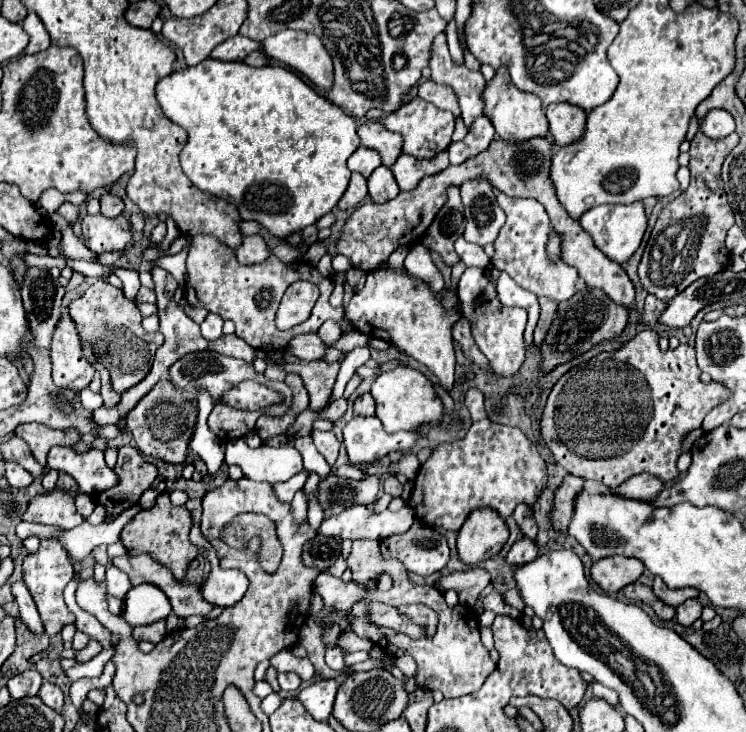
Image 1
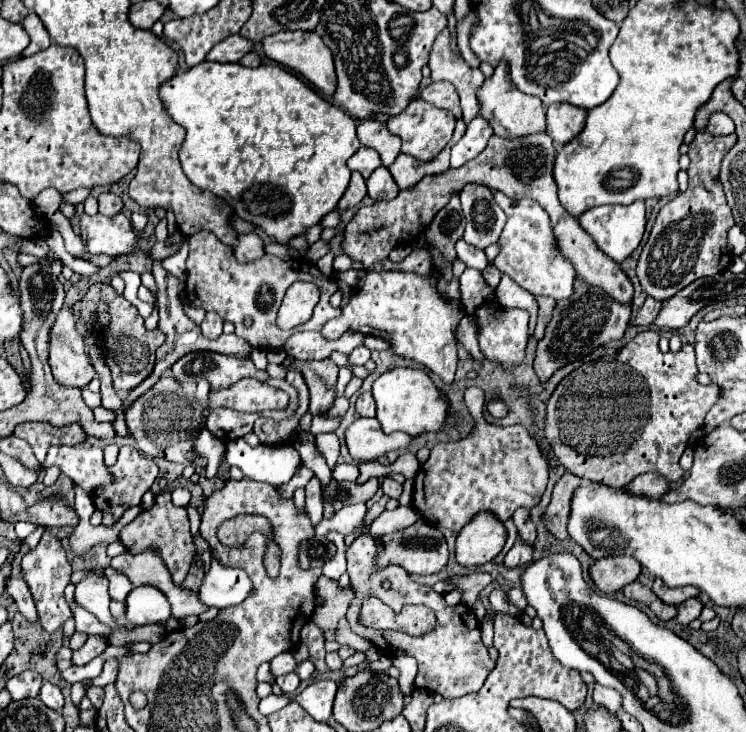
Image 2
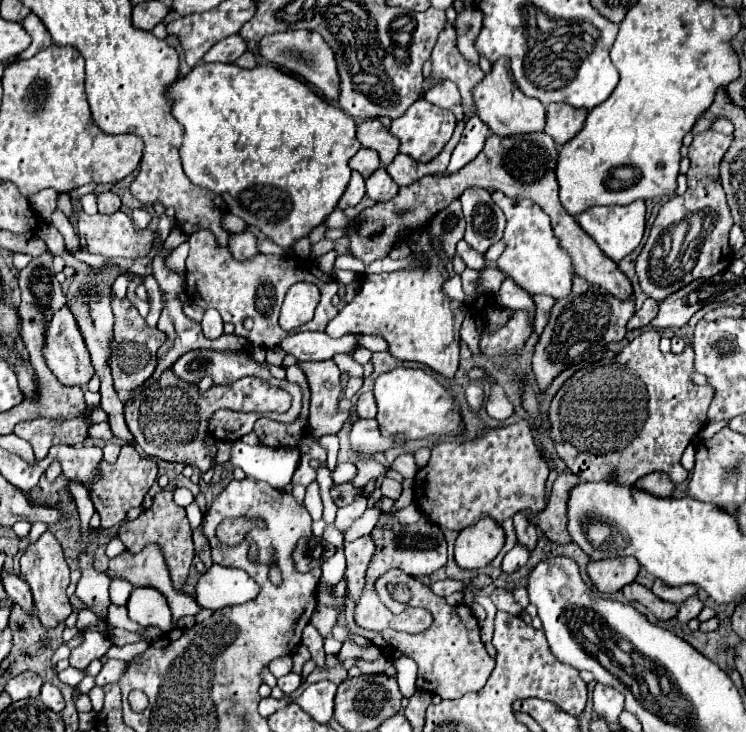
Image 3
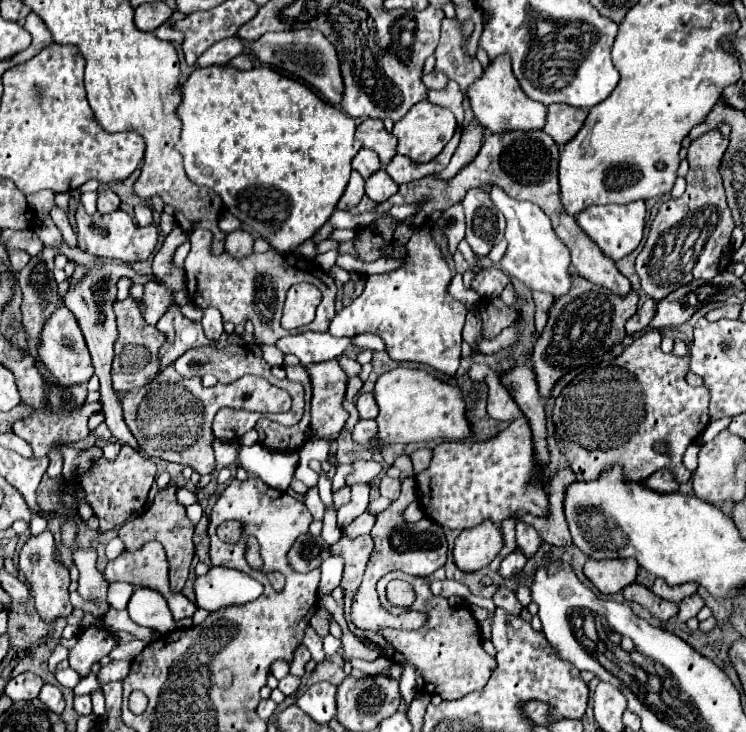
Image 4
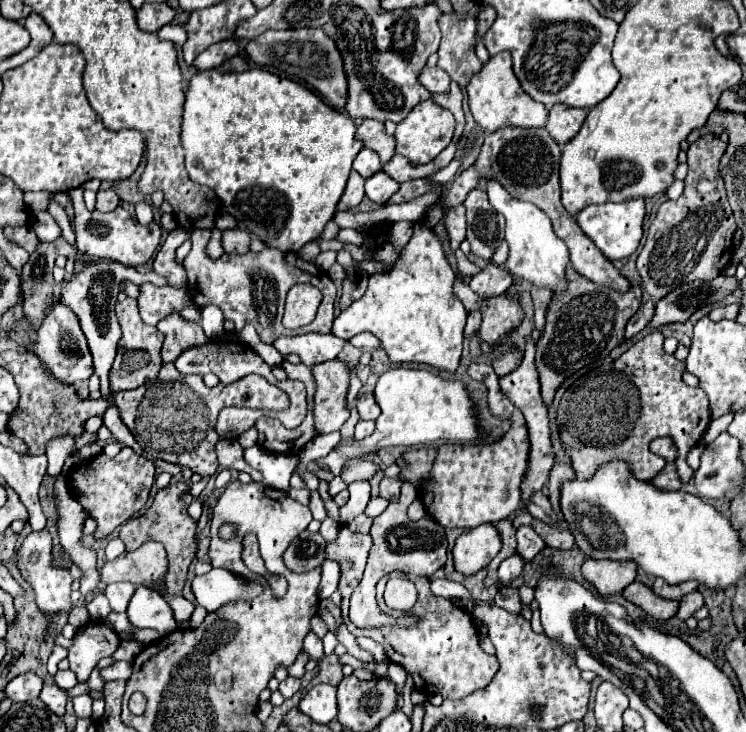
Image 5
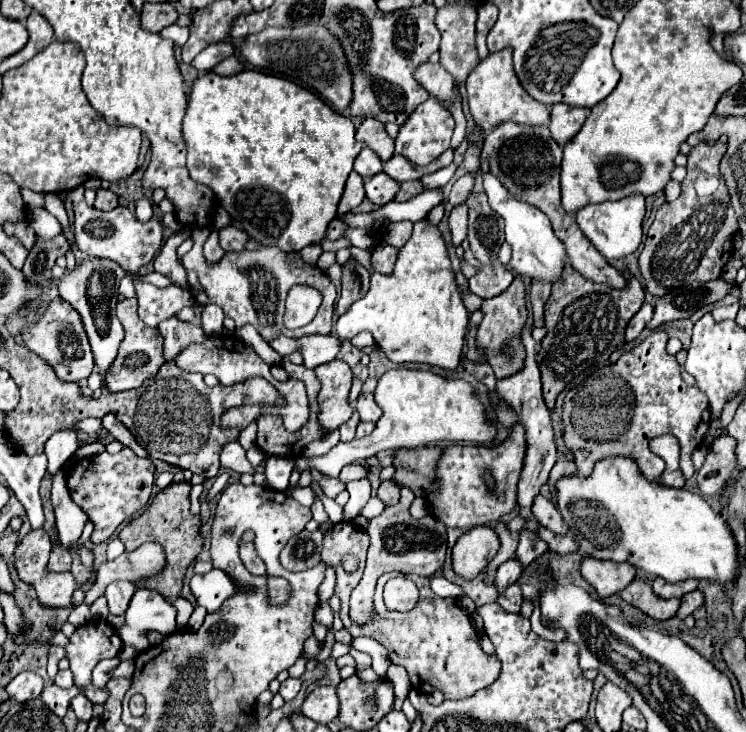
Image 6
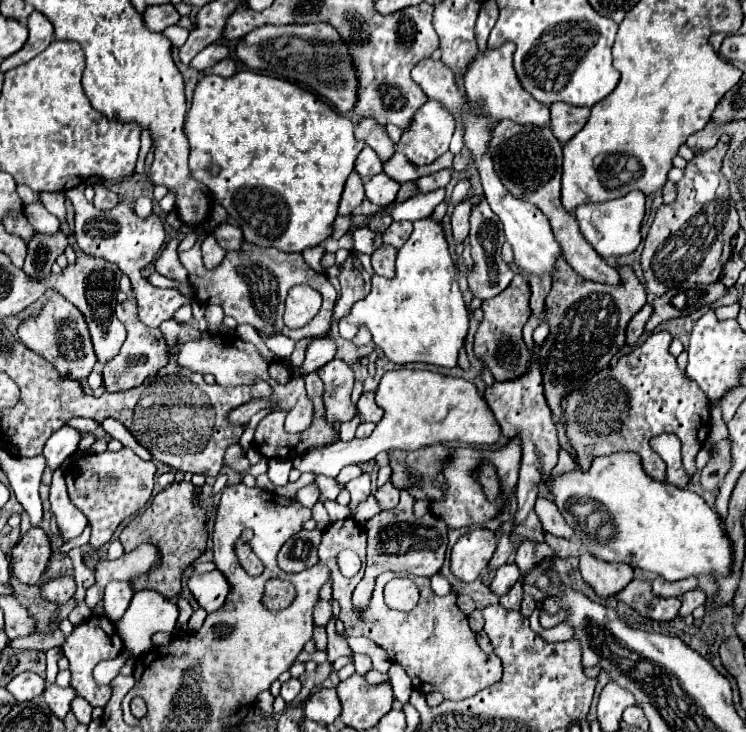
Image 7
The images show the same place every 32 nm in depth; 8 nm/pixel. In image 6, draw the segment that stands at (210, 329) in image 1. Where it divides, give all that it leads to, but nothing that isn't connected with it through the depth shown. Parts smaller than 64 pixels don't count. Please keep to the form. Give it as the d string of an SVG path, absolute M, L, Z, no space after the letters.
M206 306L204 314L202 314L202 324L204 324L206 336L222 334L222 330L224 330L222 320L224 320L224 312L218 306Z

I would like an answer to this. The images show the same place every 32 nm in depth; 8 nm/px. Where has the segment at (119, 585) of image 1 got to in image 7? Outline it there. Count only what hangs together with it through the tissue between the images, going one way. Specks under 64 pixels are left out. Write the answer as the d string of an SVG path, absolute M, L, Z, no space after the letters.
M112 582L104 592L104 612L112 622L118 622L132 600L132 588L128 582Z

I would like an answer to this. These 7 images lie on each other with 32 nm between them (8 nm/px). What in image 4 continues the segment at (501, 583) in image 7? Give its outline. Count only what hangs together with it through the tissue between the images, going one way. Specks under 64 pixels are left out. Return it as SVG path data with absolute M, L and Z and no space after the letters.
M514 550L512 554L508 554L508 556L502 560L498 574L500 574L502 578L514 578L516 574L520 574L520 570L524 568L524 564L526 564L526 556L524 556L520 550Z

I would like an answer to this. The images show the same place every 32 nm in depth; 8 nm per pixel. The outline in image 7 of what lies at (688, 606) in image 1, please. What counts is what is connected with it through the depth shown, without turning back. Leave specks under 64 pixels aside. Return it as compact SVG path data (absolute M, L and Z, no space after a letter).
M696 588L696 590L692 590L692 592L686 592L680 600L682 600L680 618L684 618L684 616L688 616L694 608L698 608L698 606L704 606L704 604L706 604L706 594L704 594L700 588Z

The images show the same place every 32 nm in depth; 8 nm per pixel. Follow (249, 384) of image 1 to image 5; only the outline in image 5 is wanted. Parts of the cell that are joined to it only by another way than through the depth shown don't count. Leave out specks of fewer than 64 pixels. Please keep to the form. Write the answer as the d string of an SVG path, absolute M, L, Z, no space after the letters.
M166 364L160 368L158 378L156 380L148 380L148 386L140 386L136 390L126 390L126 392L118 392L112 394L112 402L116 404L116 408L120 410L120 418L122 422L128 426L128 430L134 434L136 442L144 448L146 456L150 460L164 460L164 462L172 462L178 466L186 466L192 472L200 474L200 476L214 476L218 470L218 460L216 460L216 442L222 438L232 438L232 436L220 436L216 432L216 416L220 414L220 410L224 406L248 406L248 408L270 408L270 410L282 410L288 408L288 396L284 392L280 392L276 386L268 384L264 378L252 376L252 378L242 378L234 384L218 384L214 388L208 388L202 382L200 374L192 374L192 376L184 376L176 370L174 364Z

